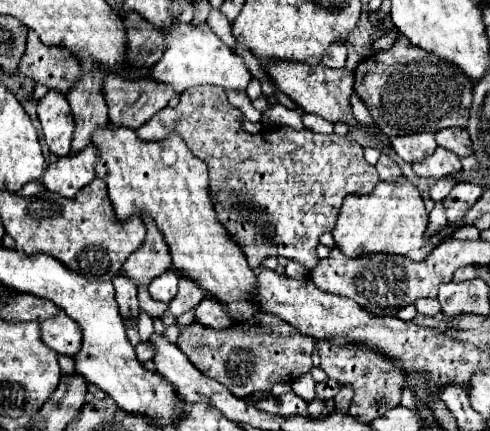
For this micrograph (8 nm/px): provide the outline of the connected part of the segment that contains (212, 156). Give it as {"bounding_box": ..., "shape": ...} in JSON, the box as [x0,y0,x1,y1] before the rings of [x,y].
{"bounding_box":[136,88,380,272],"shape":[[[190,88],[180,96],[176,106],[166,106],[156,112],[136,134],[144,141],[160,141],[171,133],[178,134],[190,152],[208,166],[210,196],[218,214],[218,220],[228,228],[234,242],[246,254],[252,268],[258,268],[268,256],[284,256],[296,260],[308,272],[312,272],[320,258],[316,254],[318,238],[332,230],[340,204],[350,194],[368,194],[380,182],[378,172],[364,160],[364,148],[348,136],[318,134],[312,130],[294,130],[290,126],[264,128],[260,134],[248,134],[242,128],[242,112],[226,100],[222,88]]]}

